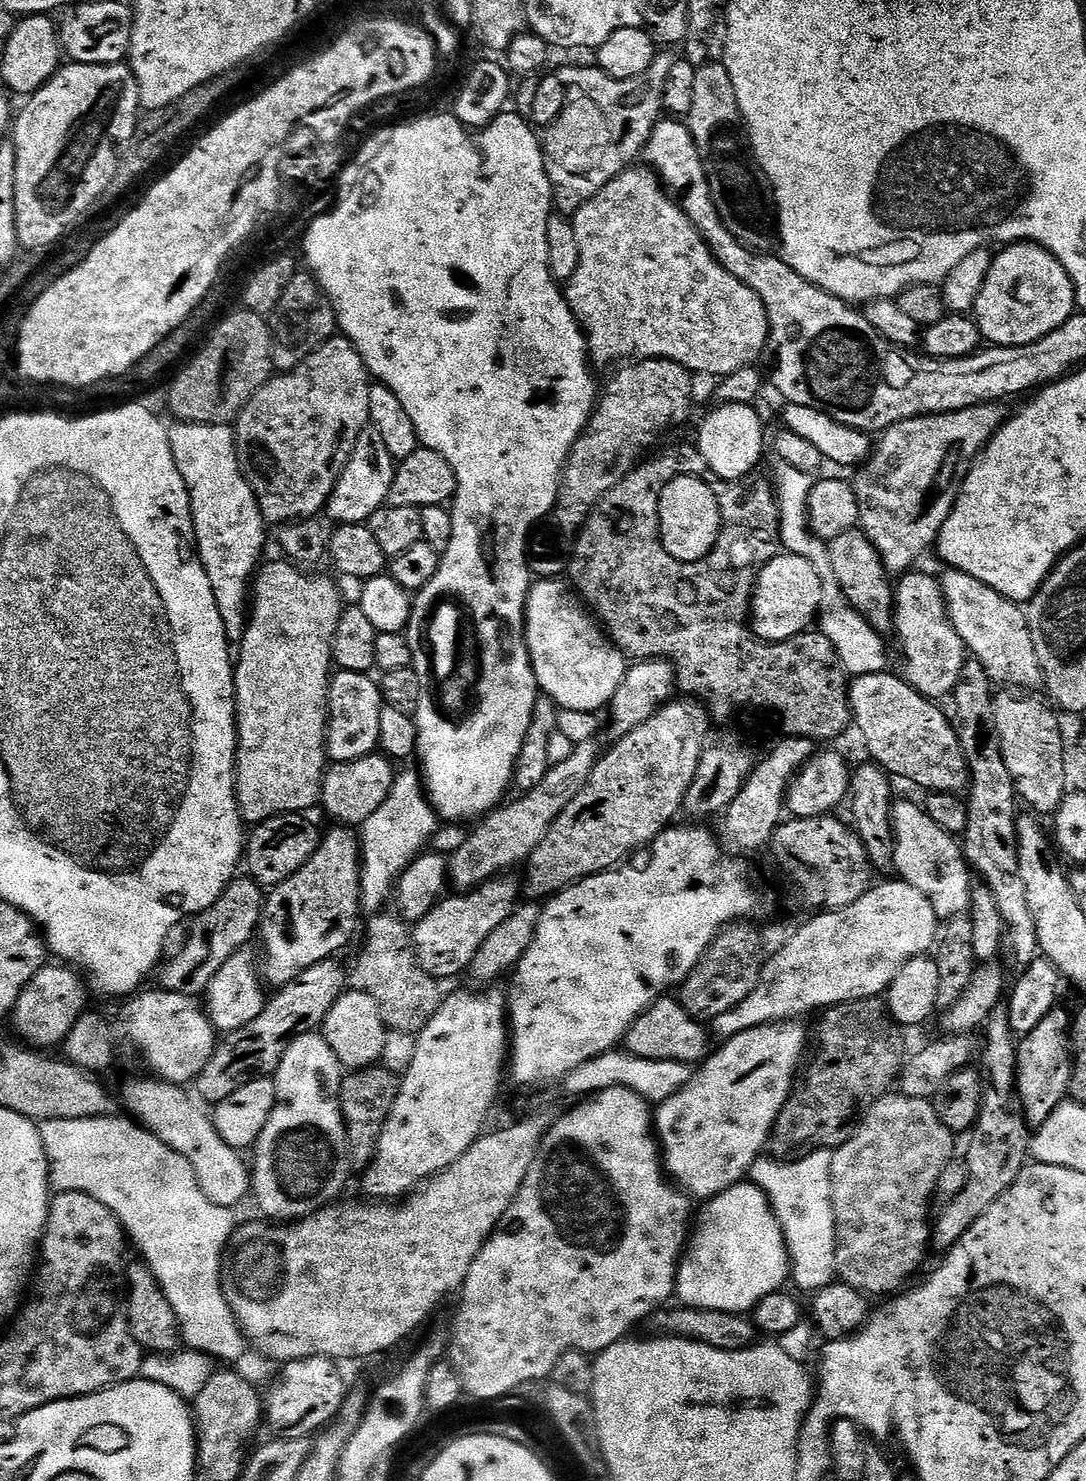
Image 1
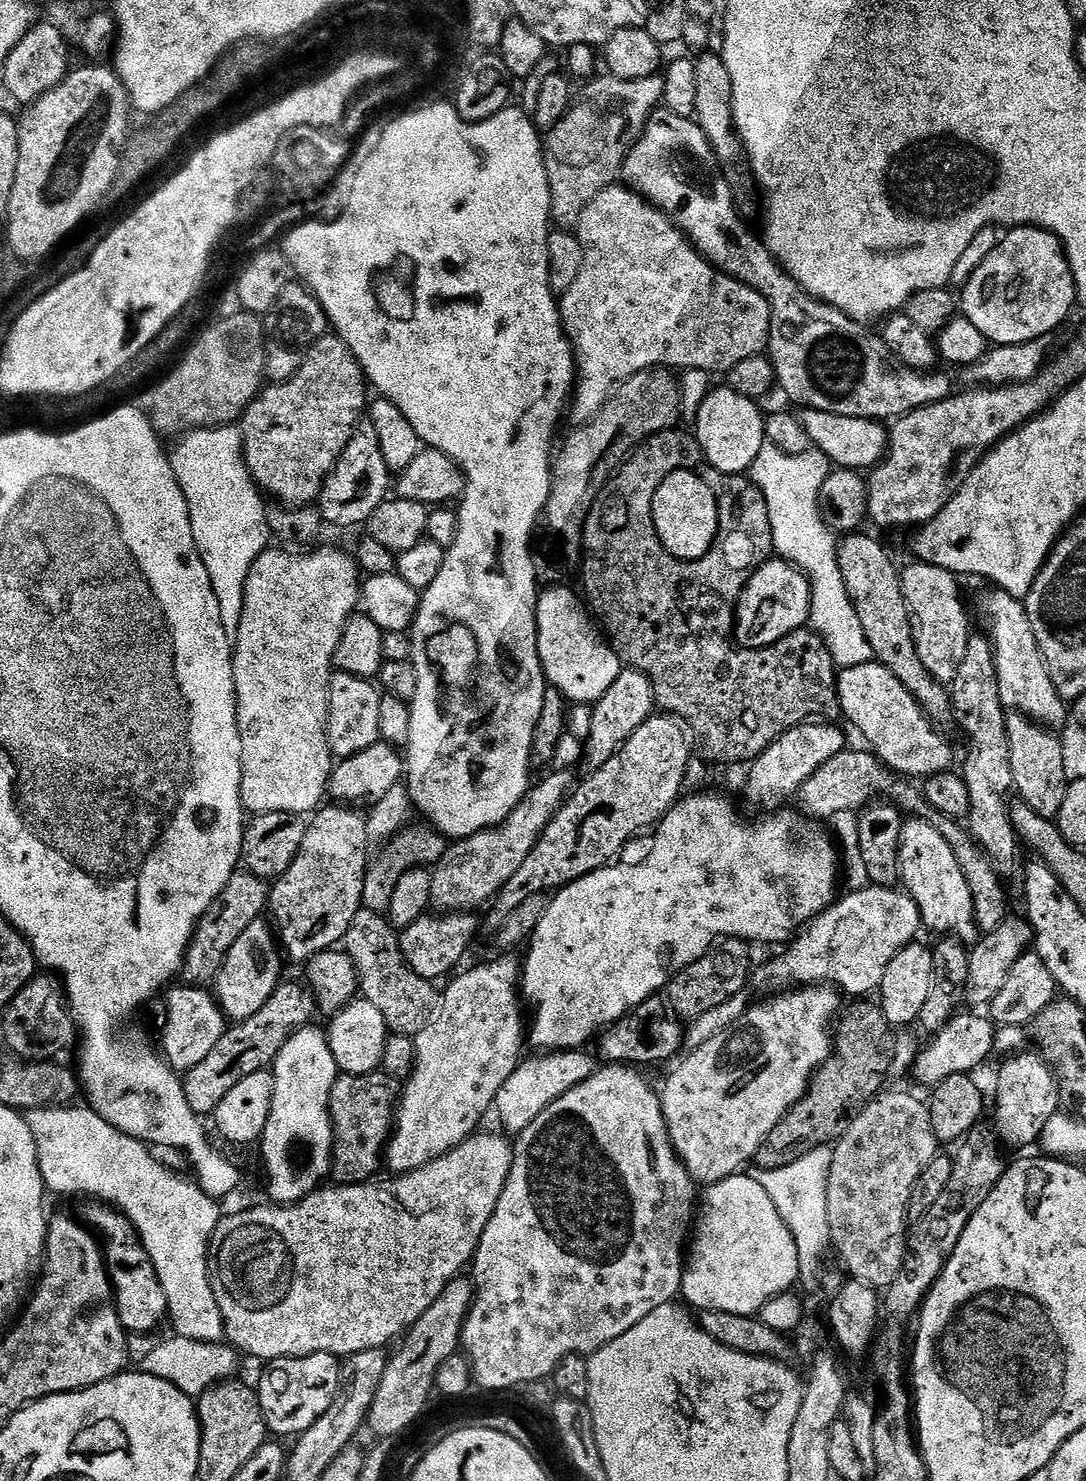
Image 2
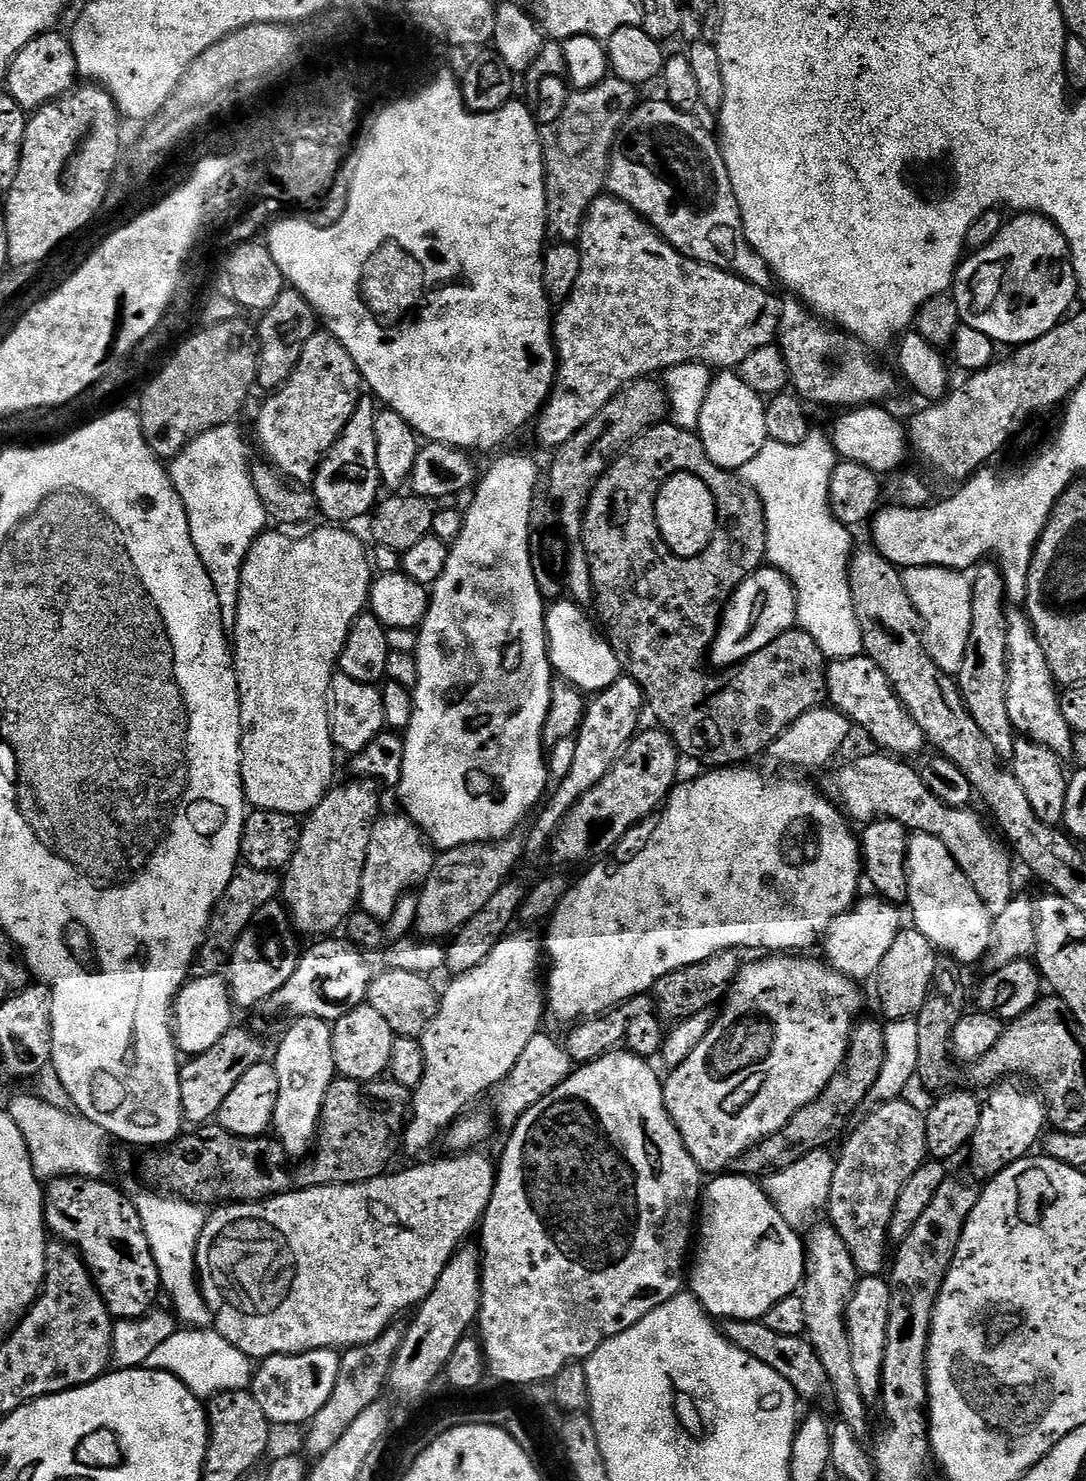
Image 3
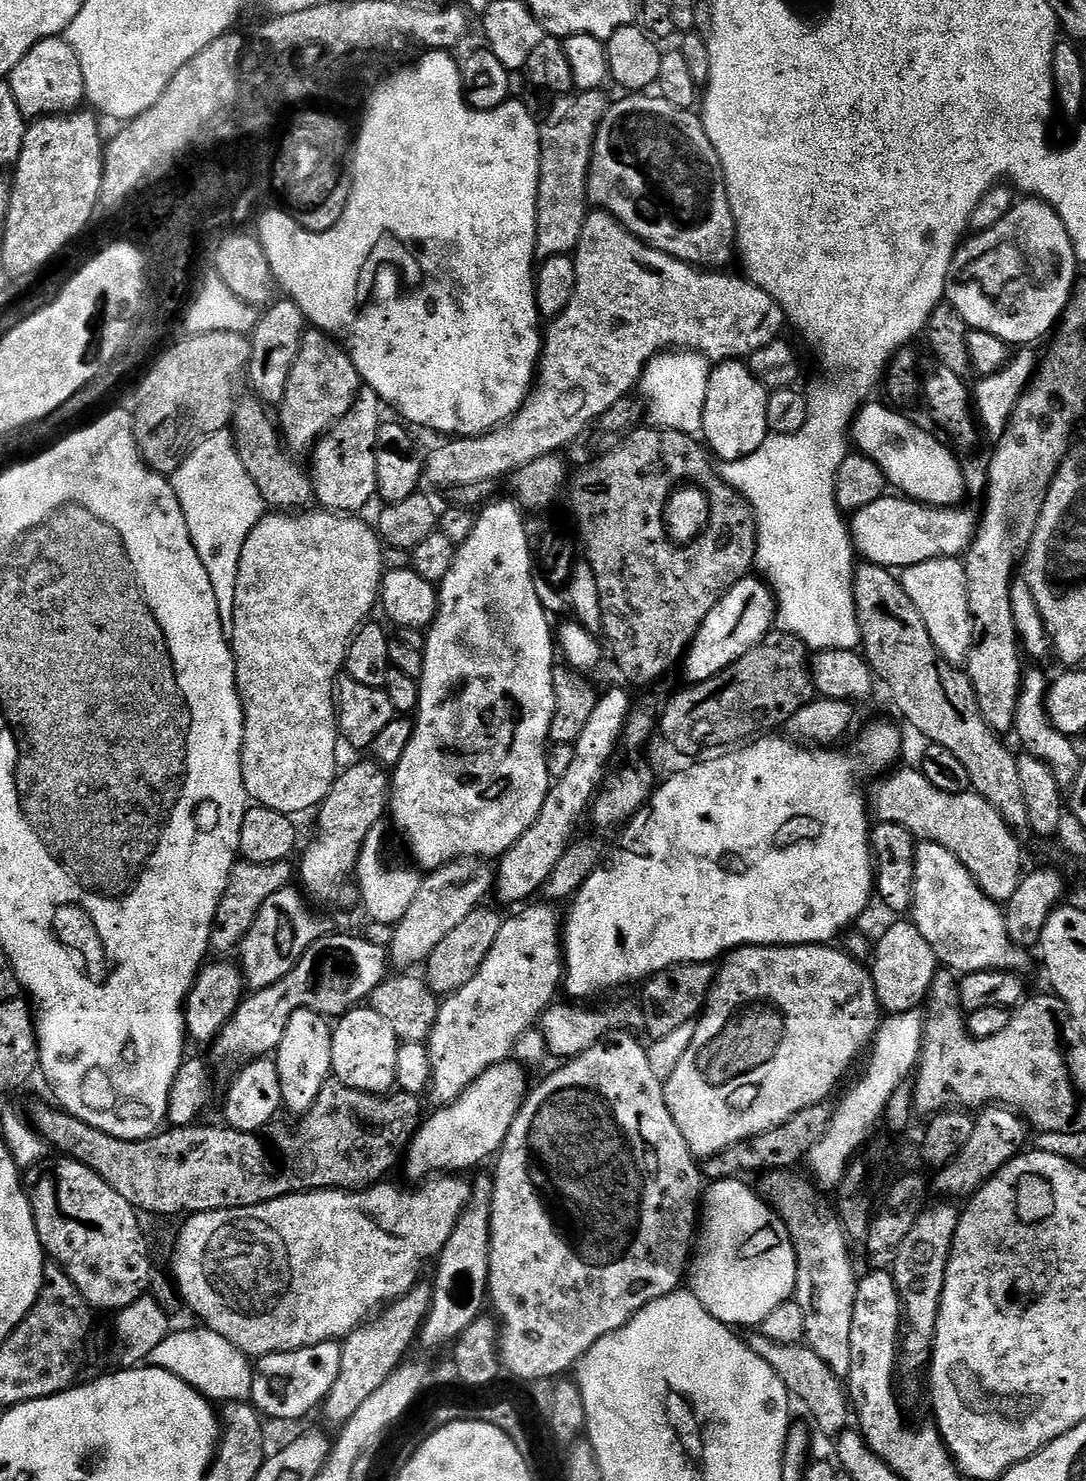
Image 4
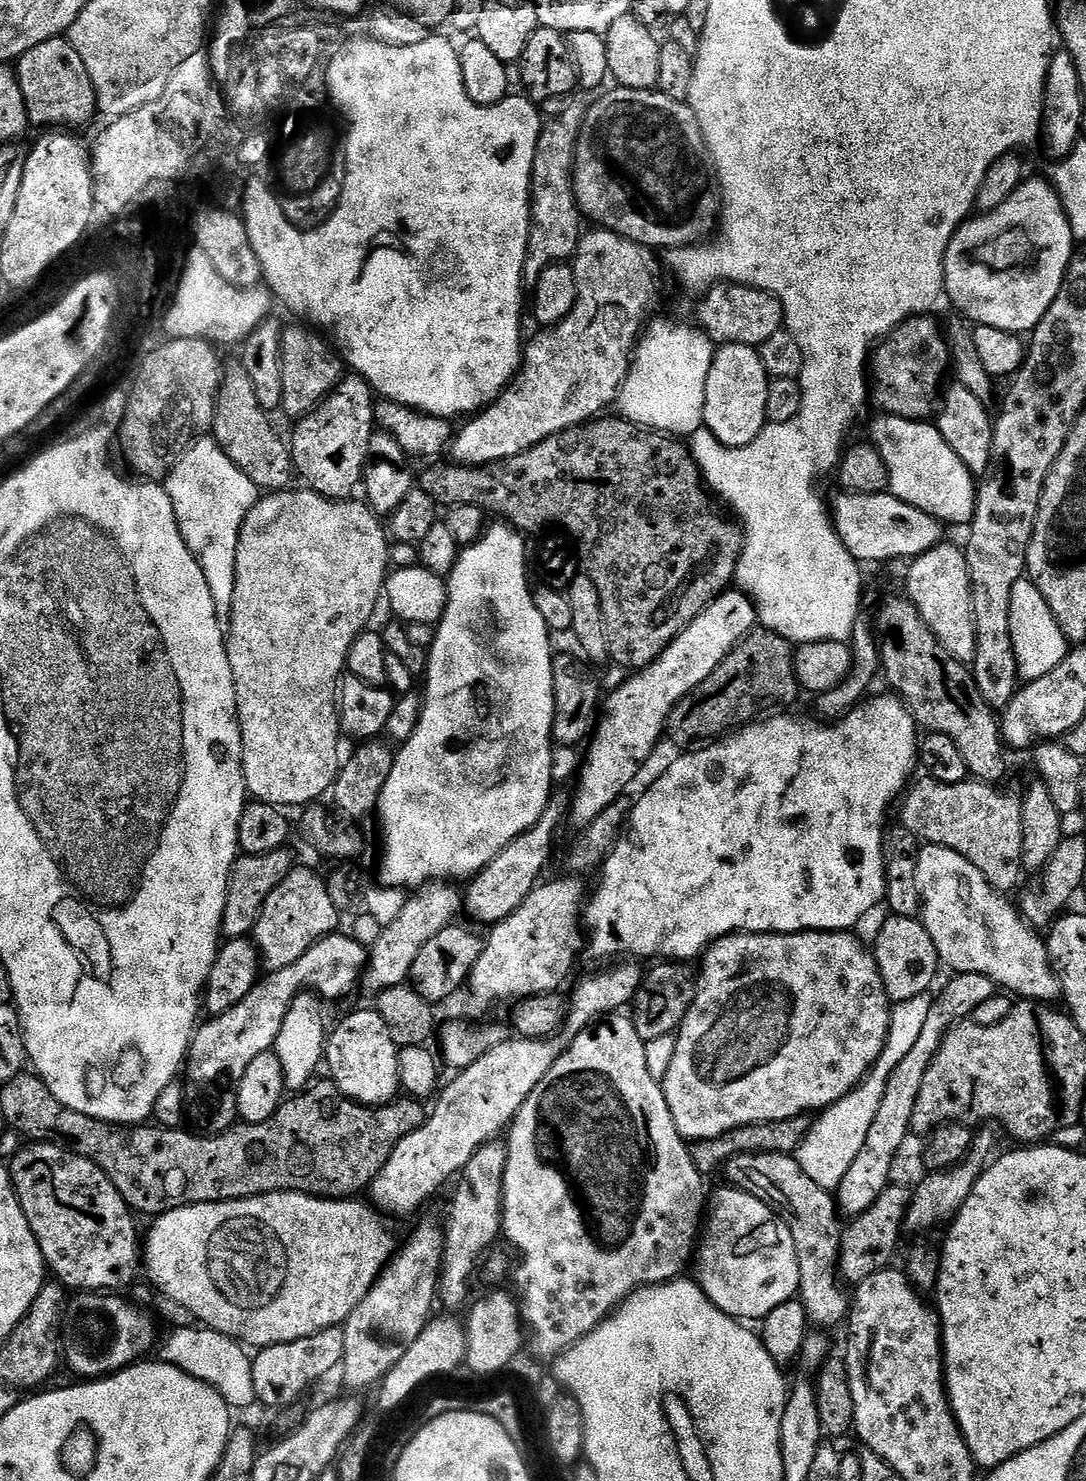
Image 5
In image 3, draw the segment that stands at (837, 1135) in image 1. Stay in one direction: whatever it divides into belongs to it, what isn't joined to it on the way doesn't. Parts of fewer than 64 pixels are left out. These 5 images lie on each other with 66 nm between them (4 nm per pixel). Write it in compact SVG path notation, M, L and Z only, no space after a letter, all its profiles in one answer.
M861 1019L852 1030L852 1037L848 1043L848 1056L844 1064L830 1078L830 1082L820 1097L798 1110L790 1118L782 1130L770 1134L757 1144L750 1145L742 1155L734 1161L734 1168L739 1175L763 1178L773 1172L781 1172L786 1166L798 1162L811 1152L819 1152L827 1149L828 1143L839 1134L845 1131L844 1123L855 1112L860 1103L865 1102L869 1097L871 1088L882 1070L886 1042L884 1041L884 1027L879 1019Z

